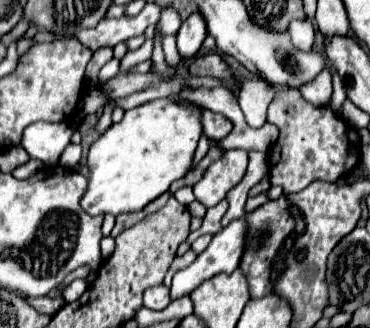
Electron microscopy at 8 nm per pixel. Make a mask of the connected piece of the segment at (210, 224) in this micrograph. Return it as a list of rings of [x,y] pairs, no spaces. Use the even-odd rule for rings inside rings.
[[[221,200],[217,206],[213,206],[213,208],[207,208],[207,214],[205,214],[205,218],[203,218],[203,226],[199,228],[199,230],[195,230],[195,232],[191,232],[189,234],[189,242],[193,242],[193,240],[197,240],[199,236],[203,236],[203,234],[217,234],[219,230],[221,230],[221,218],[223,218],[223,214],[227,212],[227,208],[229,208],[229,204],[227,204],[227,200]]]

